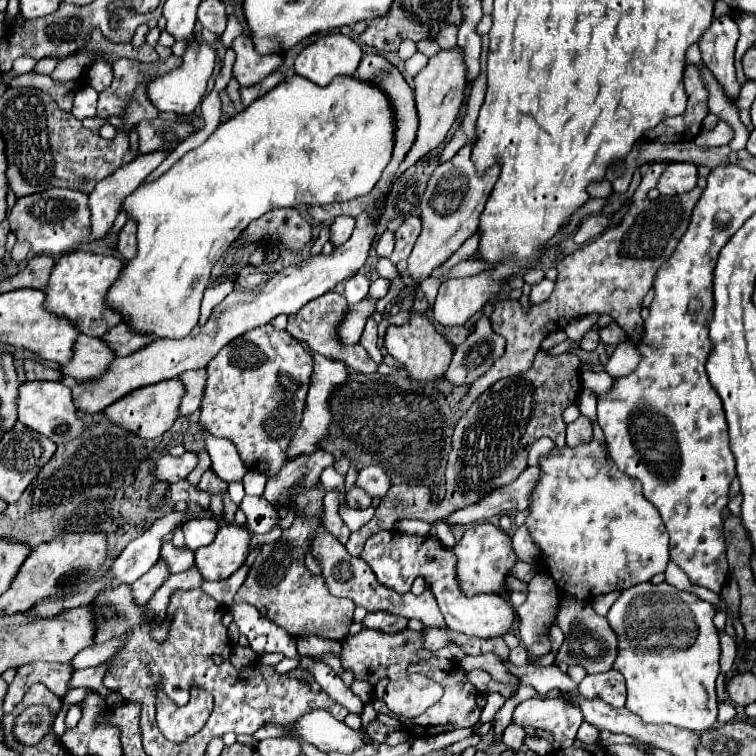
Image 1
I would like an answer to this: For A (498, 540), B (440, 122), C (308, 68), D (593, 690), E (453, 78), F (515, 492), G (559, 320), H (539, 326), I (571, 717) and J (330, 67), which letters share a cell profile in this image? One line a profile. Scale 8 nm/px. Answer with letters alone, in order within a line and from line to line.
A
B E
C J
D
F
G H
I

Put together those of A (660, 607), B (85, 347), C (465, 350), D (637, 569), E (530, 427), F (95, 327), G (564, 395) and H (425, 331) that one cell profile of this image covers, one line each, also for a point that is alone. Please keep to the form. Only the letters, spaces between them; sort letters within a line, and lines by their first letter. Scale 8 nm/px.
A
B
C
D
E G
F
H

